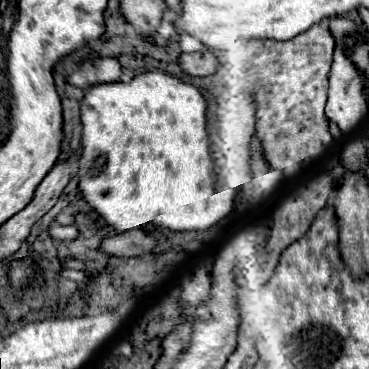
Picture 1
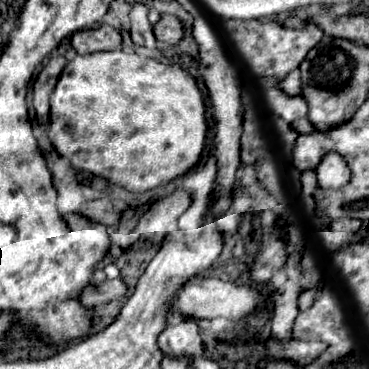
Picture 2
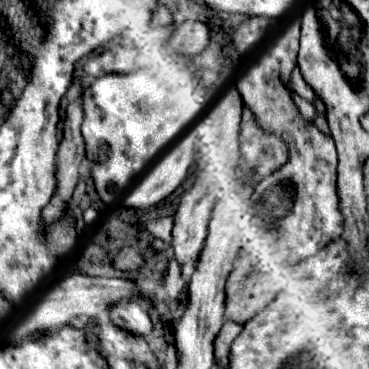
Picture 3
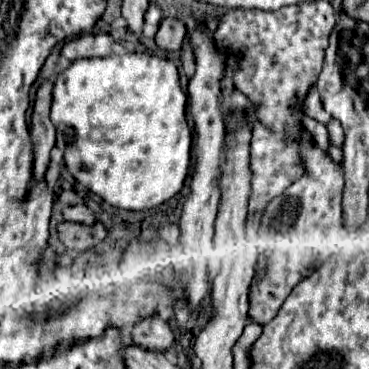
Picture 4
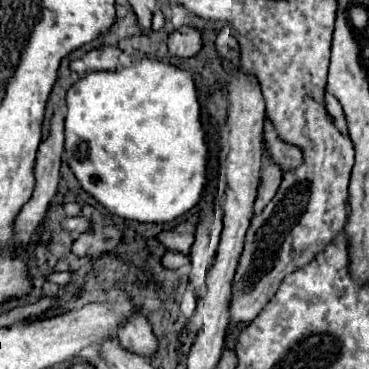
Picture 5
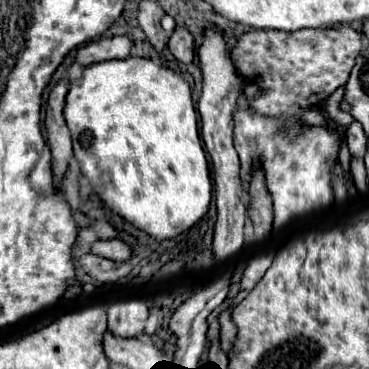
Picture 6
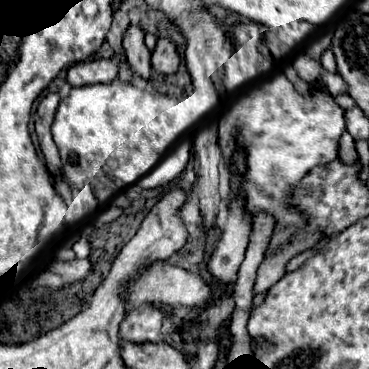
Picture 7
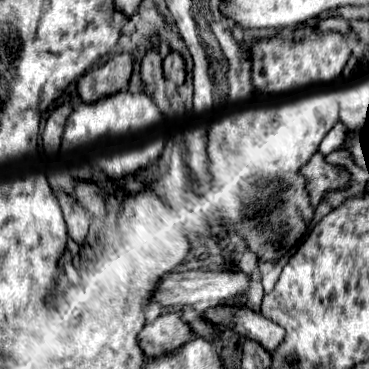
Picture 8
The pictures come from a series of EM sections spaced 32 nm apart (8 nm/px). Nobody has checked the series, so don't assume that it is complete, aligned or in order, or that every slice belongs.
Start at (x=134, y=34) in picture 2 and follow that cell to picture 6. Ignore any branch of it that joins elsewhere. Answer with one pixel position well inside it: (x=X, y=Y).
(x=151, y=14)

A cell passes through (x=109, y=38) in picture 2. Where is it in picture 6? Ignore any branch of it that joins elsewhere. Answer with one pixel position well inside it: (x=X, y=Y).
(x=109, y=48)

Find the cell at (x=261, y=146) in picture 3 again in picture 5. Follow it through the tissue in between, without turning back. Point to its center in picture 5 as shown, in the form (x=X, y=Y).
(x=289, y=157)

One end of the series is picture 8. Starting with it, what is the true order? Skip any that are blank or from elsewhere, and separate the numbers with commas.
8, 2, 7, 6, 4, 3, 5, 1

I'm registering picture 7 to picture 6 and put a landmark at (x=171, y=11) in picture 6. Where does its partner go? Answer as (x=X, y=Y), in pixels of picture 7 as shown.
(x=154, y=24)

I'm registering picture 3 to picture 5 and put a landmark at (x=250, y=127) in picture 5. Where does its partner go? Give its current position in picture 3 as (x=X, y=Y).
(x=227, y=125)

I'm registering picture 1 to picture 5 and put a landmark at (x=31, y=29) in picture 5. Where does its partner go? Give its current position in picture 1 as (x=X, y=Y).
(x=8, y=32)

